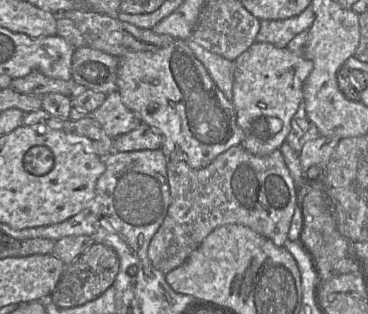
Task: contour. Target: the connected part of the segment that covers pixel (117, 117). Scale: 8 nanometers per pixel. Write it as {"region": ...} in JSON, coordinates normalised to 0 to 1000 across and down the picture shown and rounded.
{"region":[[[321,290],[288,303],[277,334],[245,369],[304,443],[370,411],[383,392],[378,376],[332,328]]]}

